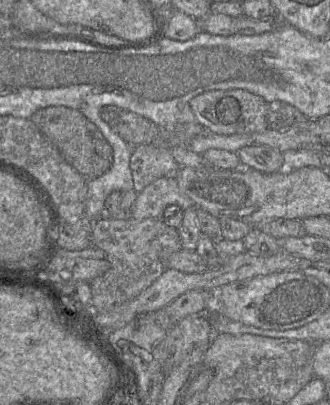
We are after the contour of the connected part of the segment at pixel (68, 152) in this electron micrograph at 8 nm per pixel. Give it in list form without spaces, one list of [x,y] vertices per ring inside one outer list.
[[[49,106],[37,110],[30,120],[86,180],[98,178],[110,169],[113,162],[111,145],[99,128],[79,111],[64,106]]]

